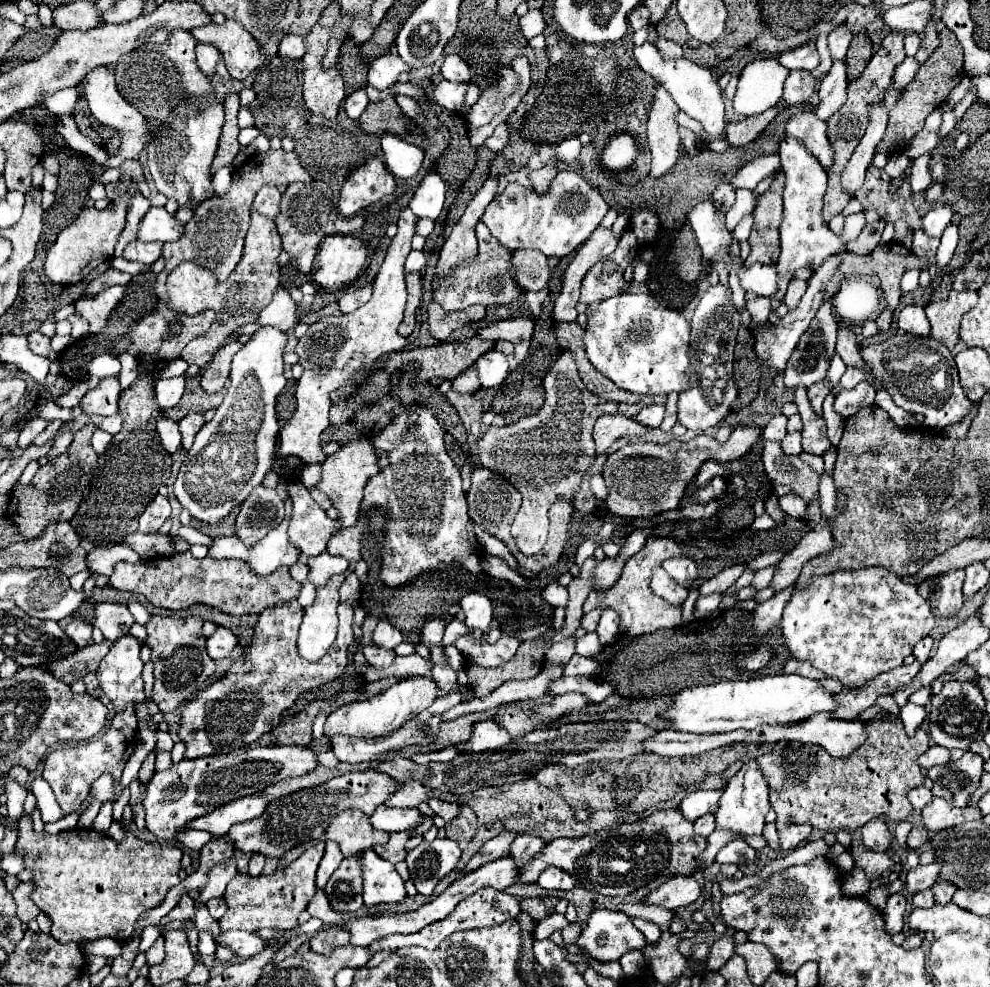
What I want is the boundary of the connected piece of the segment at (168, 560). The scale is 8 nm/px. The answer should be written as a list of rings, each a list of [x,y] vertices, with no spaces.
[[[190,551],[176,553],[172,557],[154,557],[138,565],[118,563],[110,575],[110,585],[120,591],[140,593],[152,605],[164,609],[186,609],[196,603],[216,607],[228,615],[248,615],[262,613],[266,607],[276,605],[278,601],[288,601],[298,597],[300,583],[290,577],[288,567],[280,567],[274,573],[262,577],[256,575],[250,565],[240,559],[212,561],[210,557],[196,559]]]

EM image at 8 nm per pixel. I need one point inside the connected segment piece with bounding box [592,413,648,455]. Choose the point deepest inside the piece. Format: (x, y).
(608, 428)

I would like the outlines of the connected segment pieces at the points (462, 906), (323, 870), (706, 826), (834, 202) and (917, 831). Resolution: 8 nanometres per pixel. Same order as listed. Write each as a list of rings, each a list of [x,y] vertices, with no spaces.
[[[486,887],[486,889],[478,889],[474,895],[466,897],[464,901],[460,901],[456,905],[456,909],[446,919],[436,921],[436,923],[424,927],[420,933],[412,933],[412,935],[386,935],[382,939],[376,939],[376,941],[372,941],[368,945],[368,951],[372,955],[376,955],[376,953],[382,953],[382,951],[398,951],[398,949],[408,947],[408,945],[420,945],[424,949],[434,951],[442,943],[442,939],[446,939],[448,935],[452,935],[456,931],[468,931],[468,929],[480,929],[480,927],[500,925],[506,919],[516,919],[520,913],[522,913],[522,909],[520,909],[520,903],[518,903],[518,899],[514,895],[508,895],[504,891],[496,891],[496,889]]]
[[[326,841],[326,853],[324,853],[324,857],[320,861],[320,867],[318,867],[318,873],[316,873],[318,889],[324,889],[324,885],[328,883],[328,877],[338,869],[342,859],[344,857],[340,853],[340,847],[334,841]]]
[[[704,815],[704,817],[700,817],[696,823],[694,823],[694,829],[696,829],[696,833],[700,833],[700,835],[704,835],[704,837],[708,837],[714,829],[716,829],[716,821],[714,821],[714,815]]]
[[[890,33],[880,49],[874,53],[874,57],[870,59],[870,63],[866,65],[864,73],[860,75],[860,79],[852,81],[848,85],[848,99],[846,103],[830,117],[826,119],[826,125],[828,125],[828,141],[830,141],[830,147],[834,151],[834,161],[828,169],[828,191],[824,195],[824,209],[822,209],[822,219],[824,223],[830,223],[832,217],[840,215],[842,209],[848,205],[848,201],[852,199],[850,193],[846,193],[842,189],[842,183],[840,183],[840,177],[842,177],[842,171],[846,167],[846,163],[850,161],[856,145],[860,143],[860,137],[864,137],[864,129],[868,125],[868,101],[876,101],[876,97],[882,97],[884,99],[884,91],[886,87],[890,85],[892,81],[892,75],[894,75],[894,67],[904,59],[904,33]]]
[[[912,827],[912,831],[910,831],[908,837],[906,837],[906,845],[908,845],[910,849],[922,847],[926,841],[928,841],[928,831],[926,831],[924,827]]]

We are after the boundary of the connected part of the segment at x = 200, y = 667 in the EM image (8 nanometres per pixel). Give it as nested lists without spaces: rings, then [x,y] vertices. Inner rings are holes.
[[[152,615],[146,623],[146,645],[152,649],[152,663],[154,663],[154,689],[152,701],[158,705],[162,713],[174,711],[182,701],[188,701],[196,689],[204,685],[214,673],[216,663],[206,653],[206,637],[202,635],[202,617],[160,617]]]

